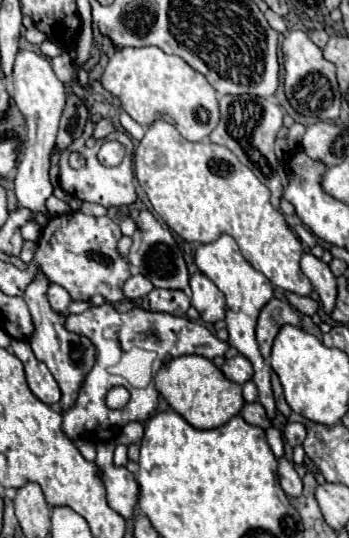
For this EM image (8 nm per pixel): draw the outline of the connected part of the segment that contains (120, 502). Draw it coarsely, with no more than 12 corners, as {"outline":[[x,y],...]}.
{"outline":[[113,441],[97,443],[97,465],[107,503],[131,519],[139,483],[125,467],[113,465]]}

